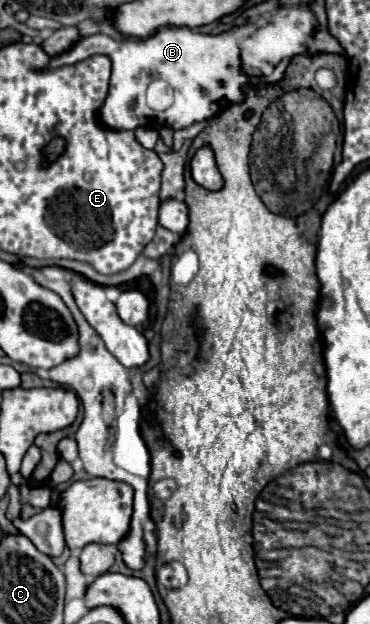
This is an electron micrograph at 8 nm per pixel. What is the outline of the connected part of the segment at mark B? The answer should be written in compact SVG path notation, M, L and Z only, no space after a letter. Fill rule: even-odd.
M250 22L246 26L232 28L230 32L222 32L218 36L192 32L190 28L162 28L146 40L114 40L106 34L94 34L80 38L70 50L54 56L48 68L60 68L82 62L94 54L106 54L112 60L112 78L108 98L98 112L100 124L112 130L136 130L138 126L150 124L156 128L158 124L168 124L170 128L178 130L194 122L210 120L214 116L214 108L220 110L230 102L244 100L240 88L242 84L246 84L246 80L238 74L234 76L234 70L240 70L238 40L248 38L250 34L254 34L254 30L256 26ZM154 78L162 78L172 88L176 88L174 104L162 114L152 112L146 104L146 88Z

